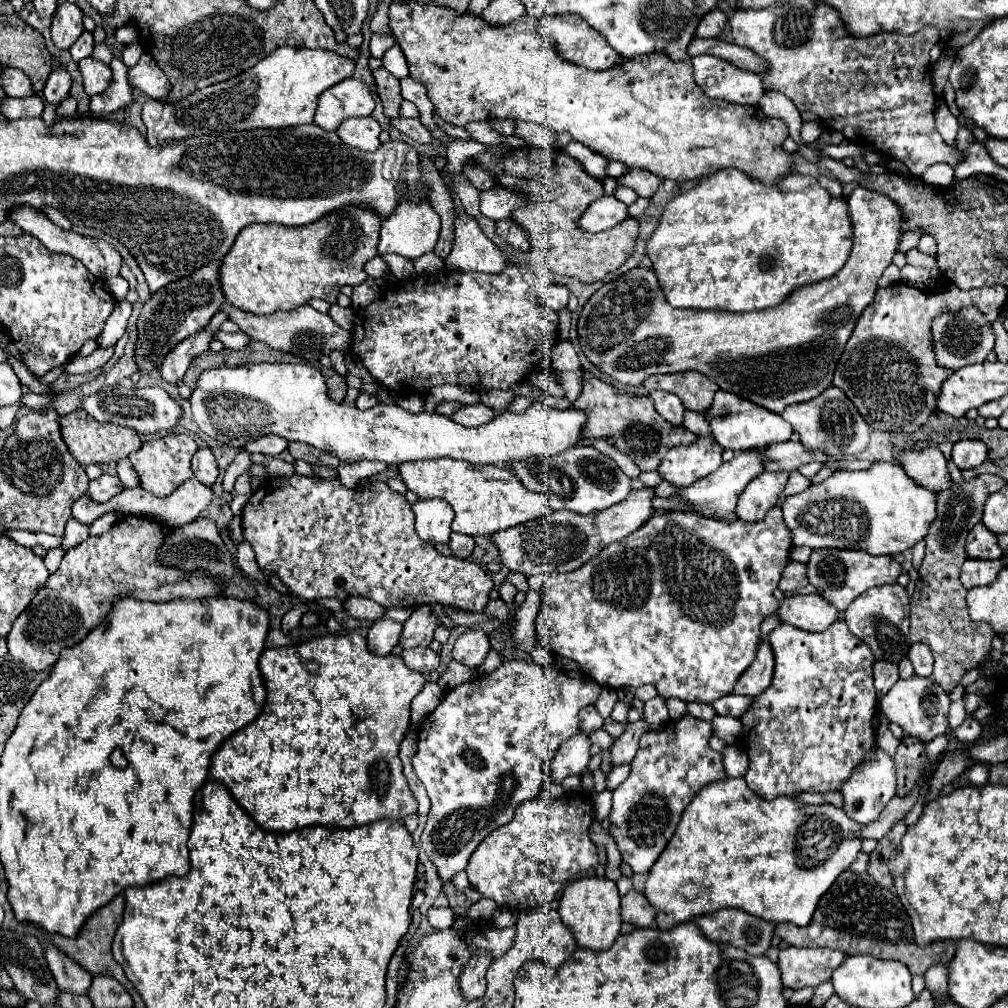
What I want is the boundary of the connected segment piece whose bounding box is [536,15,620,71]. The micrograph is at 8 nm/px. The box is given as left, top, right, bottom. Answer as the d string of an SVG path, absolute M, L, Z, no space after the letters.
M578 15L542 17L542 19L538 19L536 27L538 27L538 33L556 47L558 55L574 65L580 65L580 67L586 67L592 71L604 71L604 69L614 67L620 61L618 53L614 53L614 49L610 49L610 45L606 45L606 39L598 31L590 29L586 25L586 21L582 21L582 17L578 17Z

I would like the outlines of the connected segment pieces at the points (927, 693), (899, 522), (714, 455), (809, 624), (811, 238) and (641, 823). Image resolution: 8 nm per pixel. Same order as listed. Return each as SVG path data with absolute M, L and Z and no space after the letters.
M918 675L910 679L900 679L880 699L880 711L888 717L888 721L900 725L908 737L916 737L922 743L930 743L934 737L944 735L948 731L948 707L950 699L944 693L944 689L932 677L918 677Z
M880 461L866 471L838 471L826 481L810 485L806 491L788 497L782 513L792 533L792 545L896 555L928 535L928 527L936 519L936 495L914 485L900 465Z
M698 437L694 445L674 447L662 459L658 473L674 487L692 485L722 465L722 447L712 437Z
M818 593L784 597L778 609L778 617L782 623L814 633L826 631L834 621L838 621L836 609L826 603Z
M722 169L698 181L688 193L674 197L660 225L646 243L646 255L658 277L660 289L672 307L718 309L718 311L760 311L778 305L802 285L834 277L846 263L852 249L848 203L834 199L814 177L792 173L776 185L762 185L738 169Z
M690 715L683 716L680 720L666 724L660 731L650 731L640 737L640 747L636 757L632 759L632 771L626 781L622 781L614 789L612 799L612 811L610 811L610 833L618 843L618 849L622 853L622 861L632 867L634 873L648 873L658 855L668 845L670 837L674 835L682 811L692 801L692 797L706 785L724 779L724 765L722 755L718 751L712 751L708 747L708 737L712 729L710 723L704 720L694 719Z

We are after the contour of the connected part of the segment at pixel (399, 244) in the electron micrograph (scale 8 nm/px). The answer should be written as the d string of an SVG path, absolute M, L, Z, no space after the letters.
M402 201L386 221L382 221L382 231L380 231L380 253L396 253L406 259L416 259L428 251L434 249L440 233L440 217L430 205L420 205L420 203L410 203Z

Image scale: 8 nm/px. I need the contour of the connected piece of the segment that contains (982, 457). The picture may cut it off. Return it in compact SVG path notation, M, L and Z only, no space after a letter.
M956 441L952 447L952 461L958 469L976 469L986 461L986 445L982 441Z

